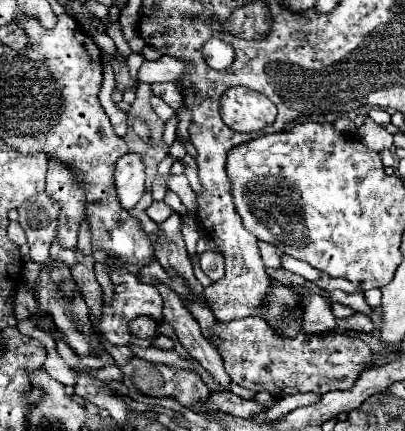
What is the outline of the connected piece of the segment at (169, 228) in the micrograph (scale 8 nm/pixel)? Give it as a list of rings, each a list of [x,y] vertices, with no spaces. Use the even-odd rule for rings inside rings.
[[[172,213],[164,223],[160,223],[160,231],[162,235],[154,235],[158,239],[158,251],[156,251],[156,259],[160,261],[160,265],[168,271],[174,269],[178,277],[186,279],[190,283],[190,287],[196,289],[196,293],[204,293],[204,287],[200,285],[200,281],[194,277],[192,271],[192,263],[188,259],[186,253],[186,245],[182,239],[182,221],[178,217],[178,213]]]

